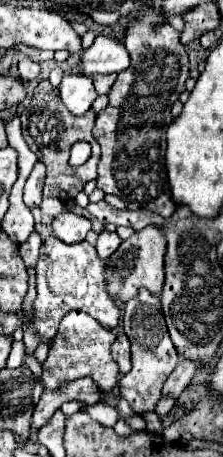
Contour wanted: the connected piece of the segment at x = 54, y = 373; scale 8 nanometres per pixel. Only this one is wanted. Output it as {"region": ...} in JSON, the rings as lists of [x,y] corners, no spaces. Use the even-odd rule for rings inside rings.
{"region":[[[69,311],[59,325],[59,333],[53,339],[49,347],[49,357],[43,363],[43,385],[47,389],[55,389],[63,385],[65,381],[79,379],[79,377],[93,377],[93,381],[99,385],[99,389],[111,391],[117,385],[119,367],[111,357],[111,343],[115,339],[115,333],[111,329],[101,327],[91,315],[83,311]]]}

